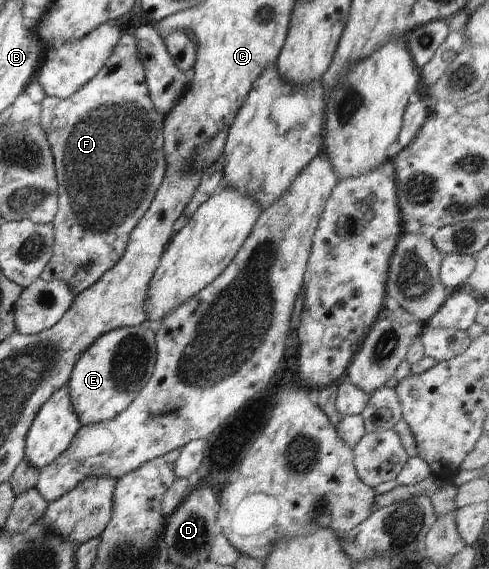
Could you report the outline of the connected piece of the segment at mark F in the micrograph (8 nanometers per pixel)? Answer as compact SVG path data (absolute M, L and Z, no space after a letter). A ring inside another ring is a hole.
M125 29L114 53L89 83L66 99L47 96L41 102L38 124L46 133L56 163L58 208L51 223L54 229L52 256L40 279L66 281L76 296L97 283L120 261L128 247L130 233L150 208L166 174L165 117L154 109L144 77L136 39Z

